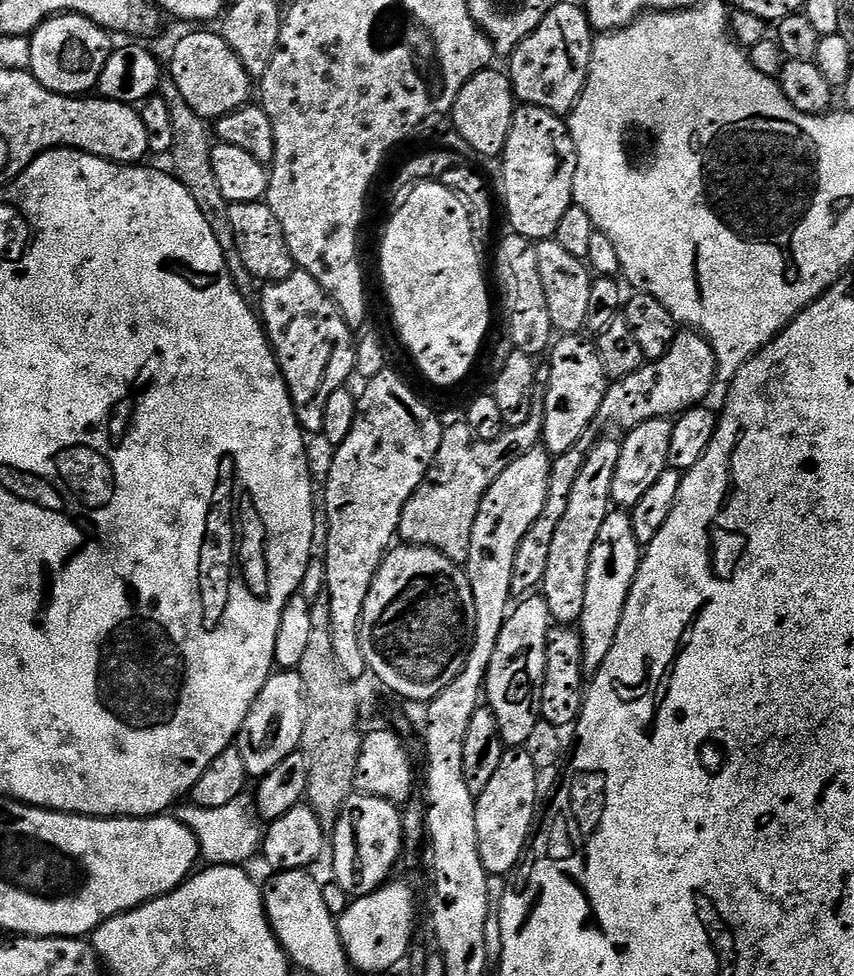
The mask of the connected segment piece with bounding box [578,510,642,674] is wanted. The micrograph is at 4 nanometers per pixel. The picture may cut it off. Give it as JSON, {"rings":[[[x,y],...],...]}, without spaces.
{"rings":[[[609,511],[602,530],[598,530],[598,542],[590,553],[590,570],[586,573],[586,598],[582,602],[582,614],[578,631],[582,638],[582,662],[584,671],[595,672],[606,662],[614,638],[618,638],[618,625],[622,623],[622,610],[626,610],[626,598],[634,586],[634,578],[640,569],[642,546],[634,534],[632,517],[627,511]]]}

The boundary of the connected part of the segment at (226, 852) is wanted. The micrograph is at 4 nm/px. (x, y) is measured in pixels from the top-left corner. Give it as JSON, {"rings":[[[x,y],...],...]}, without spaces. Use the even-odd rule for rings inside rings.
{"rings":[[[251,795],[234,798],[234,802],[218,806],[215,810],[184,802],[175,809],[174,815],[178,822],[182,822],[182,826],[186,826],[186,830],[190,830],[190,834],[194,834],[205,865],[222,868],[244,866],[255,852],[257,855],[261,851],[262,821],[256,814],[256,805]]]}

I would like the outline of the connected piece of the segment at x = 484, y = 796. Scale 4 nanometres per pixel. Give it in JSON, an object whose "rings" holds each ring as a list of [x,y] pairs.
{"rings":[[[509,747],[490,786],[486,786],[486,790],[476,797],[478,854],[482,854],[482,866],[489,876],[507,877],[511,874],[524,856],[524,847],[527,844],[529,847],[533,839],[534,825],[537,823],[536,799],[540,796],[540,780],[536,776],[539,776],[538,770],[530,754],[519,747]]]}

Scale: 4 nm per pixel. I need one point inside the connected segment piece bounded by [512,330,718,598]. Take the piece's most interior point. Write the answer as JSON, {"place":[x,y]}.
{"place":[663,388]}

